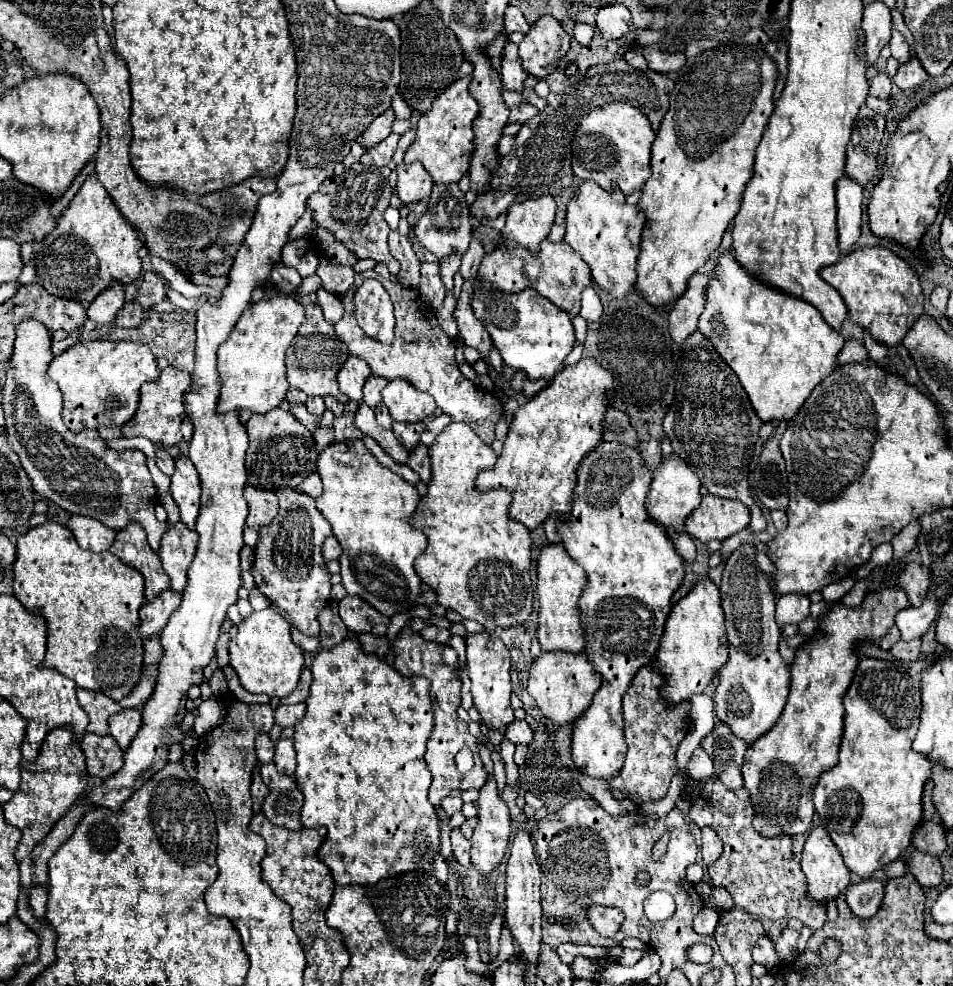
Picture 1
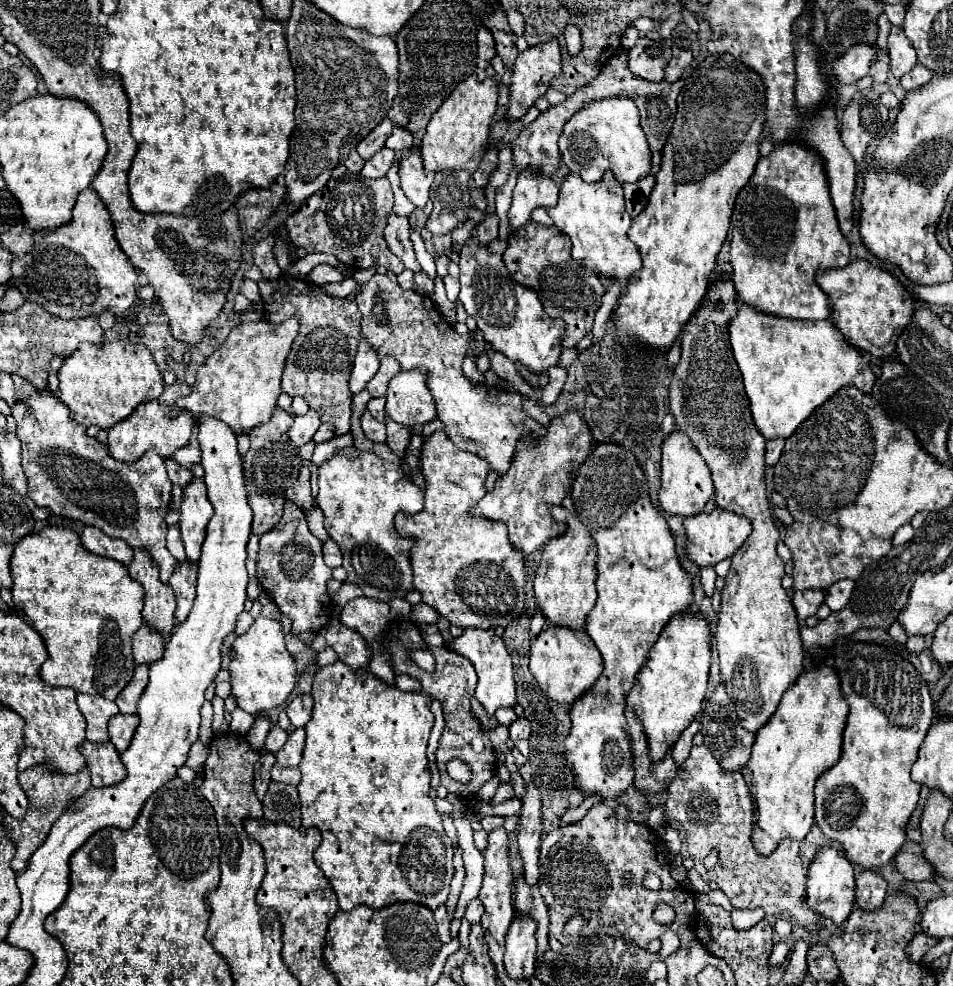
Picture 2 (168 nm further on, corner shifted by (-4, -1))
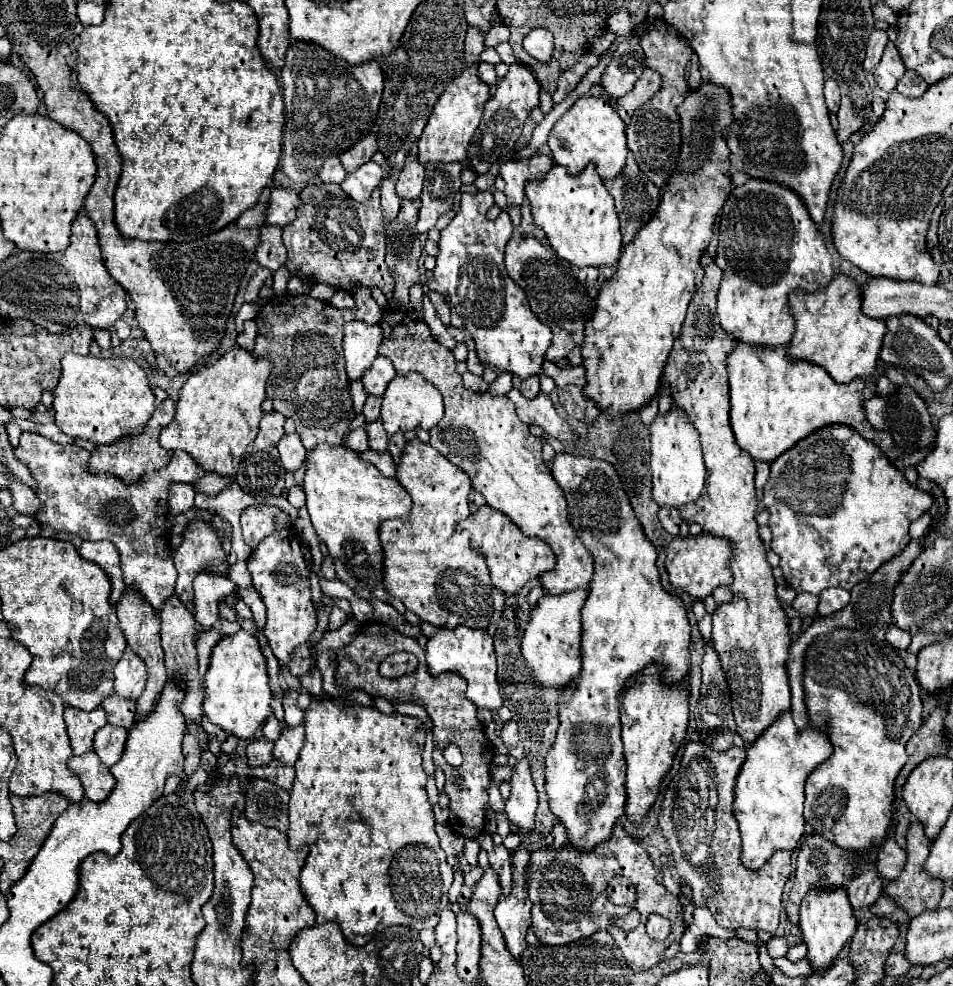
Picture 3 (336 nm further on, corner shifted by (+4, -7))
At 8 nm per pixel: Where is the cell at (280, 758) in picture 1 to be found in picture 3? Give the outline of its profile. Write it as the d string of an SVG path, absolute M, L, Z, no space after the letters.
M286 727L274 743L274 759L284 765L294 765L304 743L304 727Z

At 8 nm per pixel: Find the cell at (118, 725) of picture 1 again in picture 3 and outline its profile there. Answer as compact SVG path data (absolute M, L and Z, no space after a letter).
M104 725L102 729L96 731L94 751L106 767L112 767L120 759L122 751L124 751L126 737L128 737L128 729L124 729L124 727Z

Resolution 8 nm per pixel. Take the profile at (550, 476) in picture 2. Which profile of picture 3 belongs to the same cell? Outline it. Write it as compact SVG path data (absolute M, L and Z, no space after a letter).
M482 505L460 525L470 531L472 549L480 549L486 555L492 585L502 589L506 595L516 593L530 579L538 577L544 571L550 571L556 565L556 555L550 551L548 543L534 537L524 537L524 533L520 533L516 525L512 525L512 521L504 517L504 513L492 509L490 505Z

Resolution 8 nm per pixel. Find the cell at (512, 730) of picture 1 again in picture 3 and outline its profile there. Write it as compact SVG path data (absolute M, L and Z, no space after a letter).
M506 721L502 725L502 731L500 731L500 737L504 741L504 745L508 747L510 755L520 761L524 757L524 749L522 749L522 743L520 743L520 737L518 737L518 727L514 721Z

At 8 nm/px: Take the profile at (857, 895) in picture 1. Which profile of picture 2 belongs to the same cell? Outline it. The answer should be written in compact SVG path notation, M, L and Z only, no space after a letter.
M860 871L856 877L856 905L864 911L882 905L886 895L886 879L876 871Z

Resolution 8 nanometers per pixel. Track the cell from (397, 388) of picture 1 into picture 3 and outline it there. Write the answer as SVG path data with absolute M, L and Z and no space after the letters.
M408 373L408 375L396 375L382 397L382 421L386 433L392 437L398 431L414 431L414 429L426 429L430 431L440 419L444 417L444 405L440 391L426 381L420 373Z

